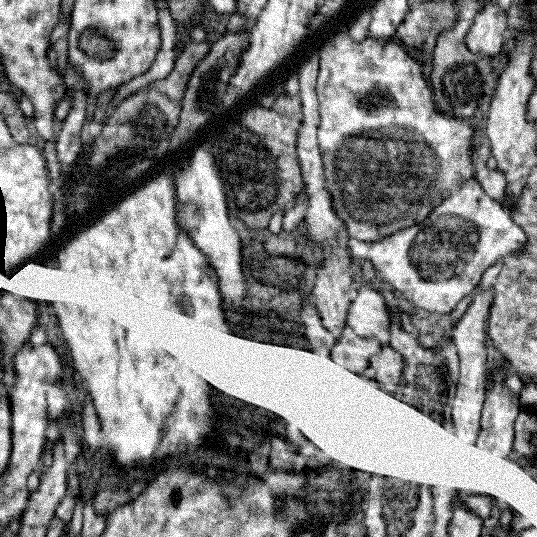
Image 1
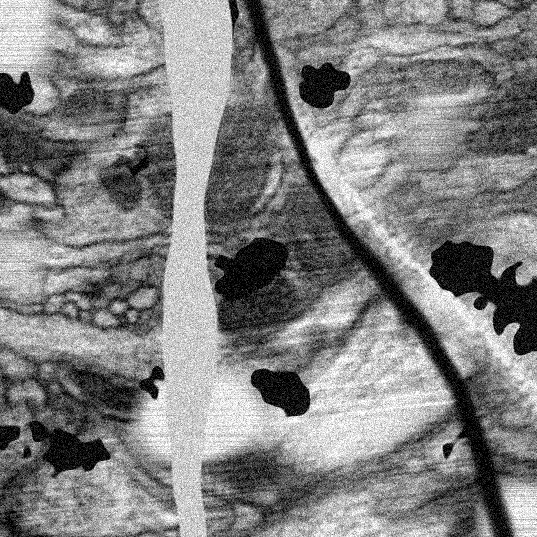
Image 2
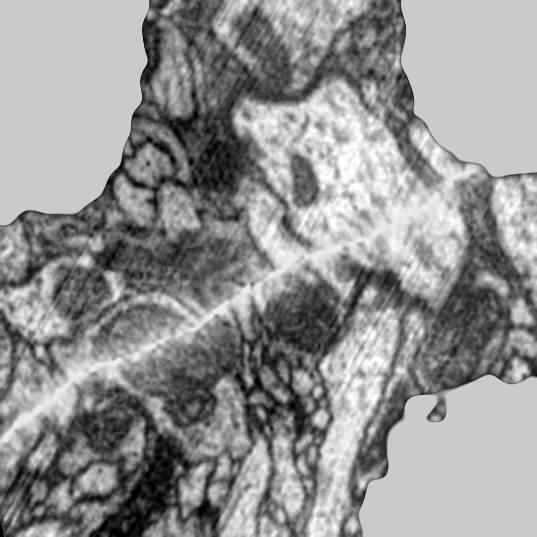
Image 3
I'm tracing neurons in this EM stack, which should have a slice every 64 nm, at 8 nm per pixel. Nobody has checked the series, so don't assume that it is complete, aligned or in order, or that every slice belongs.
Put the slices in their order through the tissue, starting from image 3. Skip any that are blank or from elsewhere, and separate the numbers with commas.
3, 2, 1

